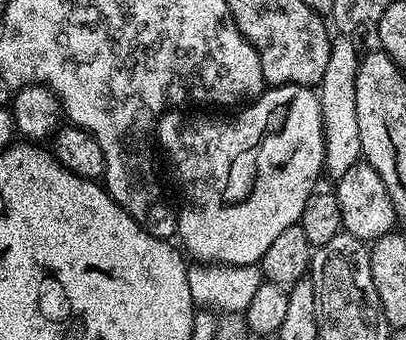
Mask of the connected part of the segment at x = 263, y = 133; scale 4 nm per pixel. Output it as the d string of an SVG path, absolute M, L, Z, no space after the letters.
M269 86L230 120L197 120L182 128L177 112L180 111L161 113L155 140L160 147L161 144L165 147L170 162L177 167L177 180L185 195L185 205L179 208L177 217L180 247L202 265L257 264L263 254L267 254L267 246L271 246L287 226L300 221L307 198L318 187L317 179L321 176L327 153L320 95L309 86Z

